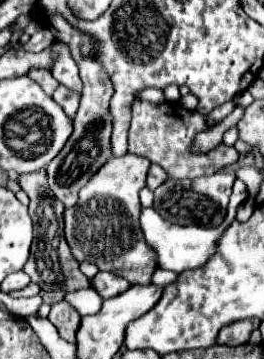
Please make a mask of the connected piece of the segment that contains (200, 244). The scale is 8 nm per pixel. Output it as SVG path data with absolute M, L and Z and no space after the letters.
M237 180L235 186L233 186L233 194L231 194L227 206L227 218L225 218L225 222L219 228L199 228L199 226L179 226L179 224L171 224L167 220L163 220L153 208L145 208L141 212L141 230L145 234L147 244L151 244L151 248L159 256L159 268L173 270L173 272L183 272L183 270L193 270L193 268L205 266L209 262L209 258L215 254L215 250L217 250L217 240L227 230L227 226L234 221L237 206L245 198L247 198L245 184Z

